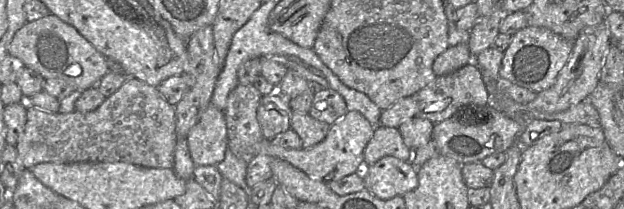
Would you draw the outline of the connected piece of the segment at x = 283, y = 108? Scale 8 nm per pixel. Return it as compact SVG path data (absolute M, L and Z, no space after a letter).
M277 91L261 98L257 109L257 120L265 139L273 140L276 135L291 128L292 111L288 101Z

